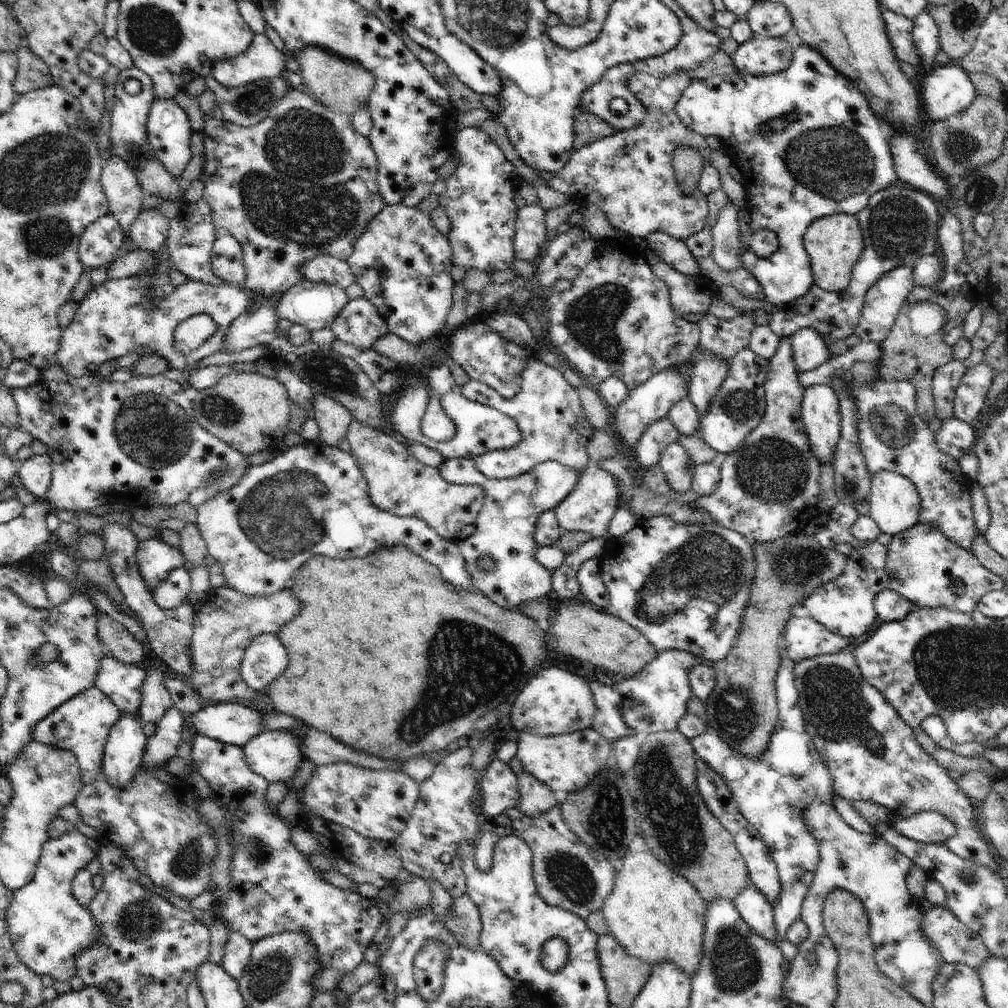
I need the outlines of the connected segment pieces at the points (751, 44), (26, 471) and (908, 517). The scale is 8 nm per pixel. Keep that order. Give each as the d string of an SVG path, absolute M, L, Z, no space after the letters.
M755 35L748 42L739 45L732 58L739 73L760 76L784 72L790 66L793 54L790 42L783 37Z
M50 454L33 455L19 465L18 475L24 488L37 499L45 499L52 482L52 460Z
M880 470L871 478L871 494L868 500L869 516L878 524L882 533L891 537L910 530L914 524L918 524L920 516L920 496L914 484L908 478L898 472Z

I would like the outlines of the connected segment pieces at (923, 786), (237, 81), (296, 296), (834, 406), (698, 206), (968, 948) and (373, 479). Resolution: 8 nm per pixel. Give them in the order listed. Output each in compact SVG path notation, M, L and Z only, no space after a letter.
M845 649L836 654L806 658L796 663L794 677L805 730L832 776L832 790L836 792L836 796L846 798L850 802L868 800L886 806L891 813L898 814L900 818L910 818L912 814L926 811L940 812L948 820L952 820L952 824L958 830L951 844L954 853L982 866L994 866L996 874L998 858L990 852L990 846L978 836L975 826L979 816L976 815L970 798L964 790L958 788L955 775L943 769L930 754L926 754L915 739L913 729L904 723L886 698L864 681L852 652Z
M255 34L250 47L232 60L213 64L211 76L226 88L276 78L288 68L290 55L280 52L266 34Z
M302 280L294 284L290 290L284 290L284 294L276 300L276 314L280 319L303 325L308 331L318 331L331 328L334 320L348 302L349 298L345 290L338 286Z
M814 384L805 390L802 420L808 444L821 464L833 460L840 439L841 416L839 396L826 384Z
M688 72L668 74L664 78L644 73L632 76L630 91L644 106L644 122L575 151L566 166L546 181L546 186L566 194L576 204L598 206L612 226L632 238L645 238L662 230L685 242L700 232L709 212L707 196L702 196L698 189L682 194L672 166L676 148L692 146L702 152L708 148L704 136L683 126L676 114L676 102L690 82Z
M932 906L922 914L920 930L945 963L966 964L979 970L990 954L980 936L971 933L945 906Z
M358 420L350 424L346 438L357 465L362 468L372 505L398 517L420 518L442 540L448 541L455 540L466 526L476 521L484 503L480 486L448 483L438 468L418 462L397 436L374 430Z

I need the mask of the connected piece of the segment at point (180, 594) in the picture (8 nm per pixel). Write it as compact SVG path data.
M184 567L170 570L168 578L150 590L154 604L160 609L179 608L188 600L190 591L191 579Z

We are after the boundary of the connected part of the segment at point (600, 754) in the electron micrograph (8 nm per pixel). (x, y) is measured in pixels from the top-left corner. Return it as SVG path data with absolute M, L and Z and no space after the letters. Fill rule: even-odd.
M592 728L561 736L539 736L520 731L518 738L517 758L524 772L532 774L533 778L560 795L577 792L588 786L592 778L606 768L613 752L612 743Z

